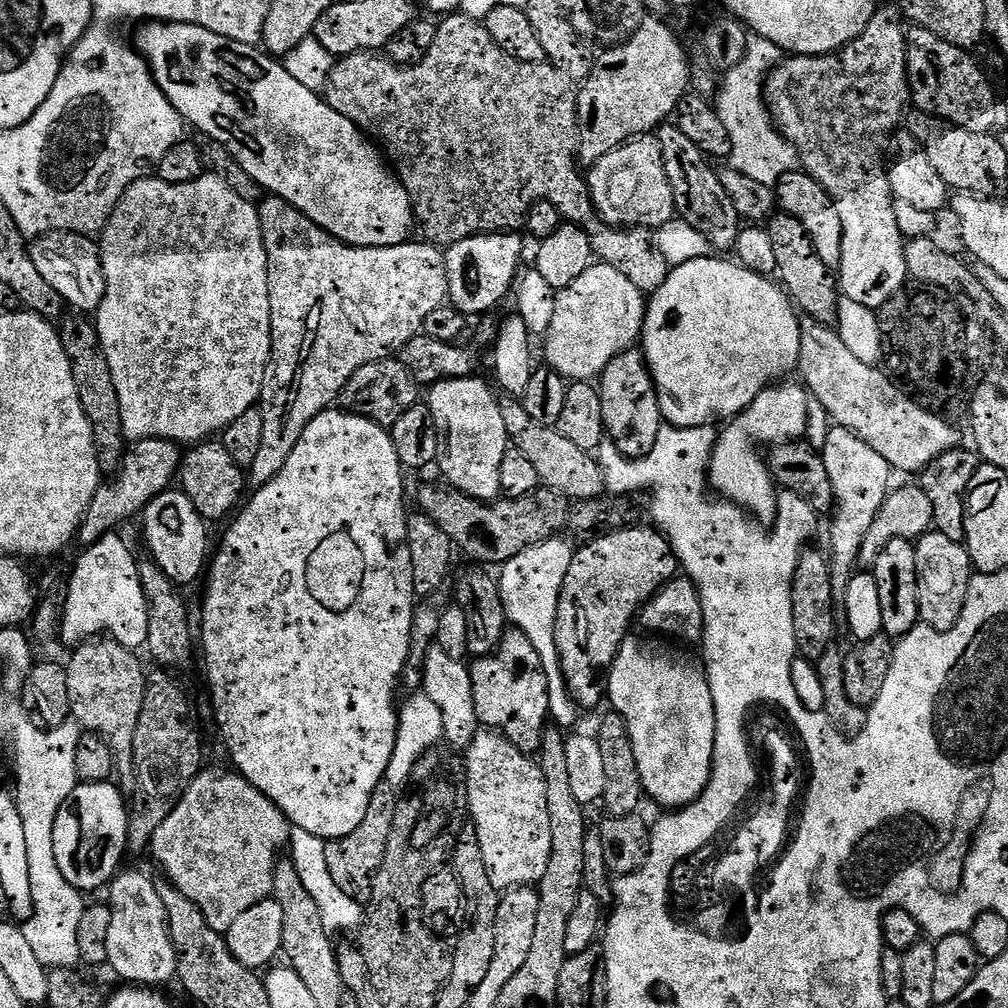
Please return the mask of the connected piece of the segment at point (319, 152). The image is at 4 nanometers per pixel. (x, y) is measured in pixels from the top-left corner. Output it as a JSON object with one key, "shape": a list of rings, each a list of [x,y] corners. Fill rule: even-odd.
{"shape":[[[148,22],[141,28],[144,29],[137,34],[134,47],[147,60],[148,69],[152,71],[152,76],[158,82],[162,94],[166,94],[166,98],[172,103],[174,110],[178,110],[185,125],[192,127],[193,124],[199,135],[214,138],[214,142],[222,142],[222,146],[226,146],[226,150],[230,150],[230,154],[234,154],[234,158],[238,158],[238,166],[242,166],[242,170],[246,170],[246,174],[250,174],[250,178],[254,178],[254,182],[258,182],[265,193],[280,196],[286,202],[290,202],[290,206],[302,210],[302,214],[306,214],[306,218],[310,218],[318,226],[322,226],[322,230],[326,230],[338,240],[343,240],[345,244],[357,244],[359,248],[381,248],[382,246],[402,244],[409,239],[408,231],[414,228],[412,203],[406,190],[400,185],[399,176],[386,163],[379,147],[369,140],[358,126],[354,126],[354,122],[350,122],[350,118],[342,118],[342,114],[338,114],[338,110],[330,107],[327,99],[321,93],[306,90],[306,86],[302,86],[302,82],[295,80],[284,69],[284,65],[279,59],[269,56],[255,44],[243,44],[234,42],[230,38],[222,38],[222,34],[214,34],[198,22],[194,24]]]}

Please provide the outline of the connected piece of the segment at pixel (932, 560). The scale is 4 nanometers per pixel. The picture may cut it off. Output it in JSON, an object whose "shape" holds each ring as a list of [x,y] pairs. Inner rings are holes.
{"shape":[[[935,530],[925,532],[915,546],[921,621],[935,632],[949,632],[966,606],[966,594],[974,575],[972,560],[961,541],[946,538],[946,534]]]}

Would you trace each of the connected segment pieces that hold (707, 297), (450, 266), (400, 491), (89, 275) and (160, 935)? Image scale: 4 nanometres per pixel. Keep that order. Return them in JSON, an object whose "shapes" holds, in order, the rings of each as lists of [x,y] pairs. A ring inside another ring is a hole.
{"shapes":[[[[709,254],[702,258],[694,258],[690,262],[675,265],[664,277],[662,286],[658,286],[658,290],[651,293],[646,300],[642,351],[656,383],[661,417],[674,428],[707,428],[733,420],[737,414],[745,412],[752,405],[754,398],[758,398],[758,394],[762,394],[764,388],[783,381],[787,377],[784,376],[787,372],[795,373],[800,363],[801,317],[792,301],[788,299],[788,293],[775,279],[754,274],[731,259],[729,259],[730,261],[715,260],[714,257],[715,255]]],[[[515,231],[489,232],[483,236],[471,236],[457,244],[447,245],[444,261],[451,307],[457,308],[469,318],[475,318],[491,308],[498,307],[507,296],[509,299],[521,275],[520,259],[524,256],[525,237],[516,235],[520,234]]],[[[329,410],[318,414],[318,418],[302,430],[302,438],[298,438],[298,446],[294,446],[290,458],[286,458],[286,466],[282,466],[270,482],[255,489],[251,493],[253,496],[247,497],[248,505],[246,500],[235,513],[233,524],[220,540],[220,553],[211,557],[206,572],[204,660],[208,663],[208,684],[212,687],[216,724],[228,747],[228,756],[236,763],[235,771],[266,794],[266,798],[282,810],[292,828],[307,830],[325,842],[346,838],[346,834],[354,834],[354,830],[362,826],[362,818],[366,818],[366,810],[370,810],[376,787],[385,783],[390,758],[394,754],[398,723],[396,687],[401,687],[404,669],[408,667],[408,651],[412,649],[412,614],[418,600],[406,543],[409,513],[404,512],[404,475],[406,469],[400,463],[398,450],[394,450],[389,429],[375,424],[370,418],[355,416],[353,412]]],[[[48,232],[33,239],[30,244],[34,266],[42,278],[62,294],[65,305],[72,304],[77,313],[92,314],[99,308],[106,294],[104,267],[100,261],[100,249],[91,235],[78,232]]],[[[124,872],[111,881],[112,893],[106,897],[112,910],[110,918],[110,938],[106,942],[108,951],[109,969],[113,968],[118,975],[132,986],[160,986],[156,984],[168,984],[177,979],[176,975],[176,951],[174,942],[170,938],[168,919],[166,918],[166,906],[162,906],[162,898],[156,889],[157,881],[151,880],[144,872]]]]}

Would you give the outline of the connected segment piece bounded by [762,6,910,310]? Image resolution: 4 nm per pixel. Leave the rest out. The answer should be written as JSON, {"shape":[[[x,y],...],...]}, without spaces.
{"shape":[[[884,6],[877,7],[874,18],[870,18],[866,30],[862,30],[862,34],[858,34],[858,38],[851,40],[845,48],[840,48],[837,52],[828,52],[825,56],[789,55],[787,59],[777,64],[771,72],[767,73],[766,83],[762,88],[768,115],[771,116],[773,124],[776,125],[780,135],[796,149],[796,155],[803,171],[813,176],[826,190],[826,194],[830,194],[830,198],[838,210],[838,218],[842,218],[842,262],[838,269],[838,287],[843,299],[858,302],[861,306],[866,306],[873,310],[879,310],[886,302],[890,302],[890,298],[894,298],[897,292],[905,287],[904,280],[907,281],[909,279],[906,258],[904,257],[906,239],[899,230],[898,219],[895,218],[894,197],[892,187],[890,186],[890,178],[888,177],[889,165],[886,163],[886,160],[884,164],[884,147],[888,144],[888,135],[899,124],[901,127],[902,121],[906,116],[904,107],[909,107],[910,104],[908,38],[906,28],[903,28],[903,26],[905,27],[902,23],[902,13],[899,8],[895,6],[889,6],[889,8],[884,8]]]}

